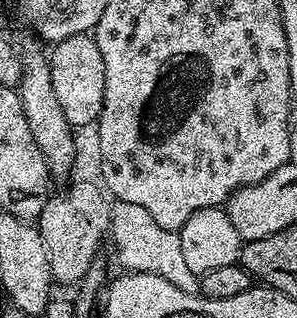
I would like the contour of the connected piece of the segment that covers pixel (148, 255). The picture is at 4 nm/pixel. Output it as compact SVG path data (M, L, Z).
M131 202L114 203L111 208L111 240L112 236L122 269L155 274L159 278L167 278L167 282L171 282L171 286L179 286L179 290L200 293L201 281L183 259L180 235L163 230L163 226L143 210L143 206L135 206Z

